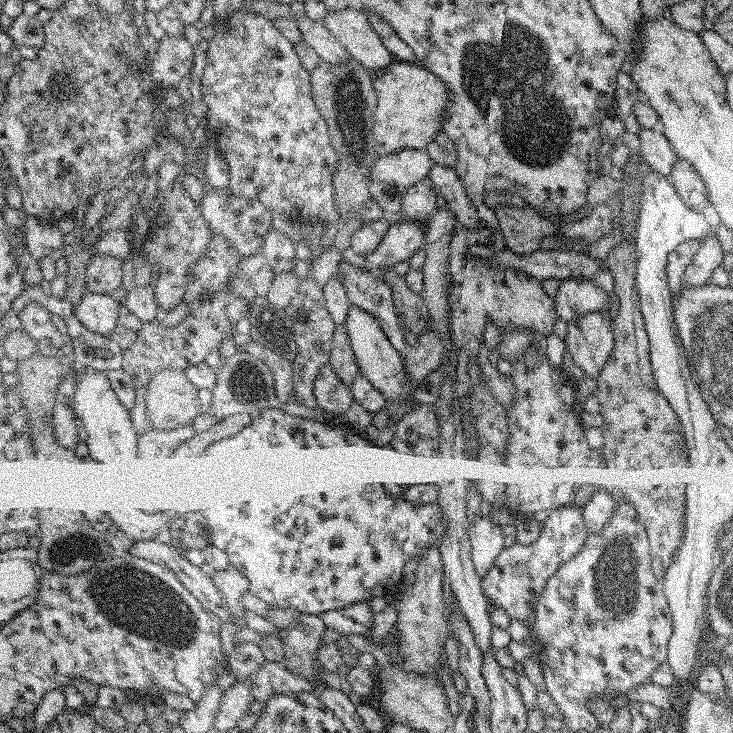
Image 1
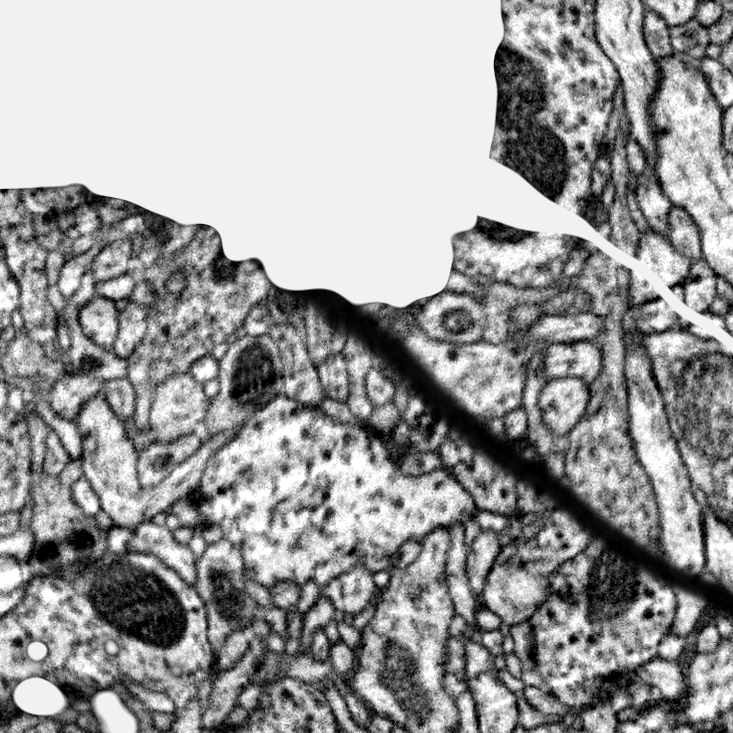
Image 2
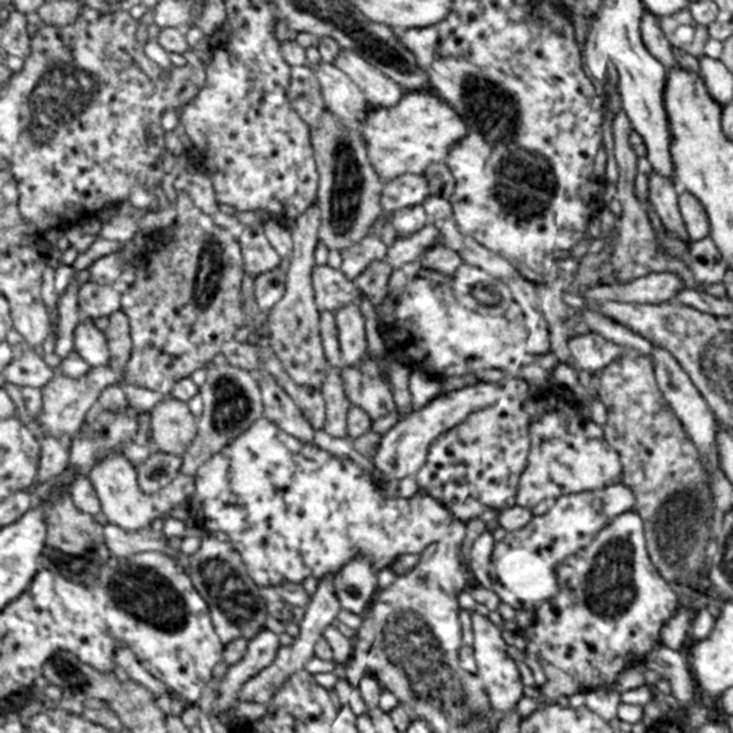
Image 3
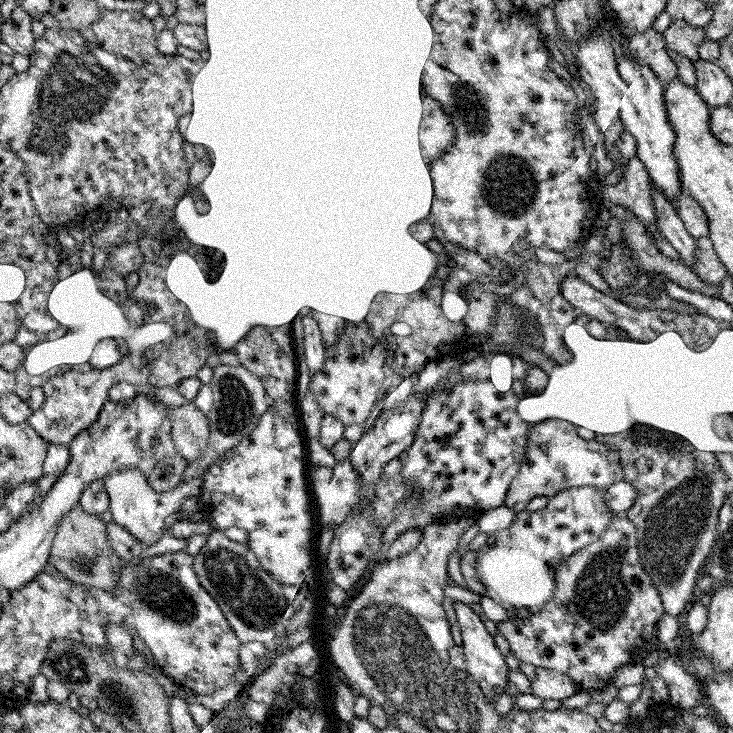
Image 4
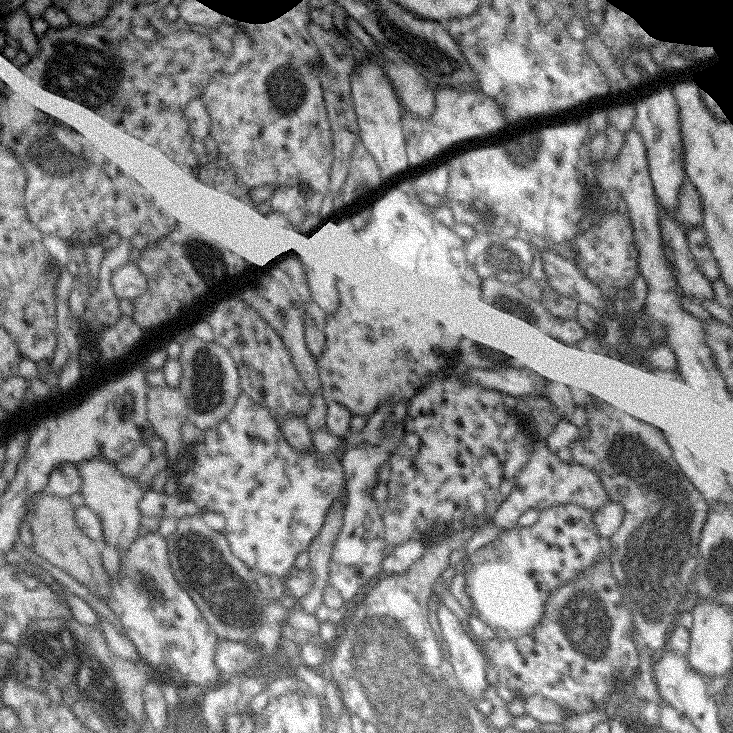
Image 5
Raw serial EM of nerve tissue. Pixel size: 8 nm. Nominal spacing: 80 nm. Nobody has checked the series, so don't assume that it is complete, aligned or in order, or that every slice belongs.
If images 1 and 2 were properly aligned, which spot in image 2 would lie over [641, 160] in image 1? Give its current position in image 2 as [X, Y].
[635, 205]

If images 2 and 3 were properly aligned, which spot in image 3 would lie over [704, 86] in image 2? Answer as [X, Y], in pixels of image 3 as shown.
[705, 81]

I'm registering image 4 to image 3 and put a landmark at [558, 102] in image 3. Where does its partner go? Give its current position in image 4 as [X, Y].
[543, 103]

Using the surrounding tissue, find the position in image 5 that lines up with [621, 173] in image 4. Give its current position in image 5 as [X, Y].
[619, 150]

